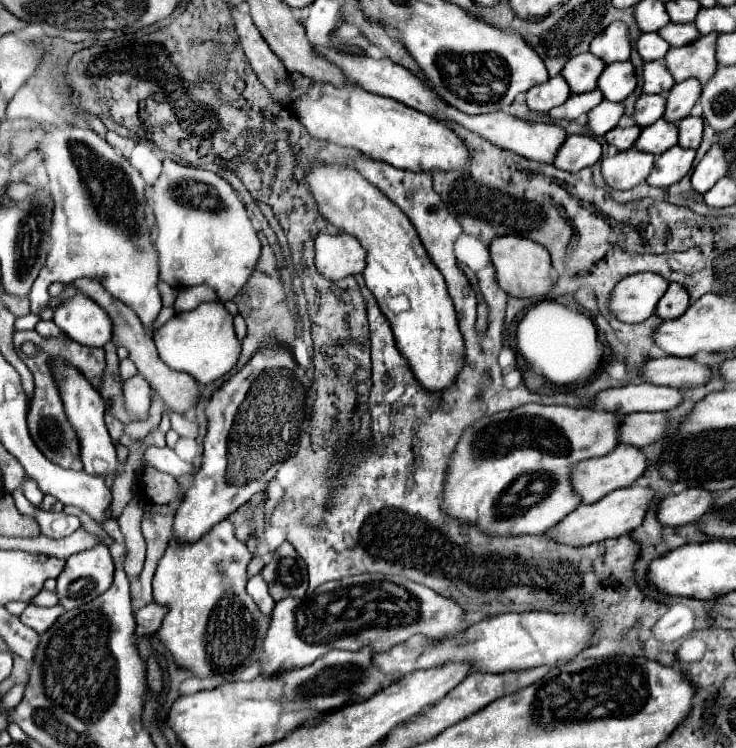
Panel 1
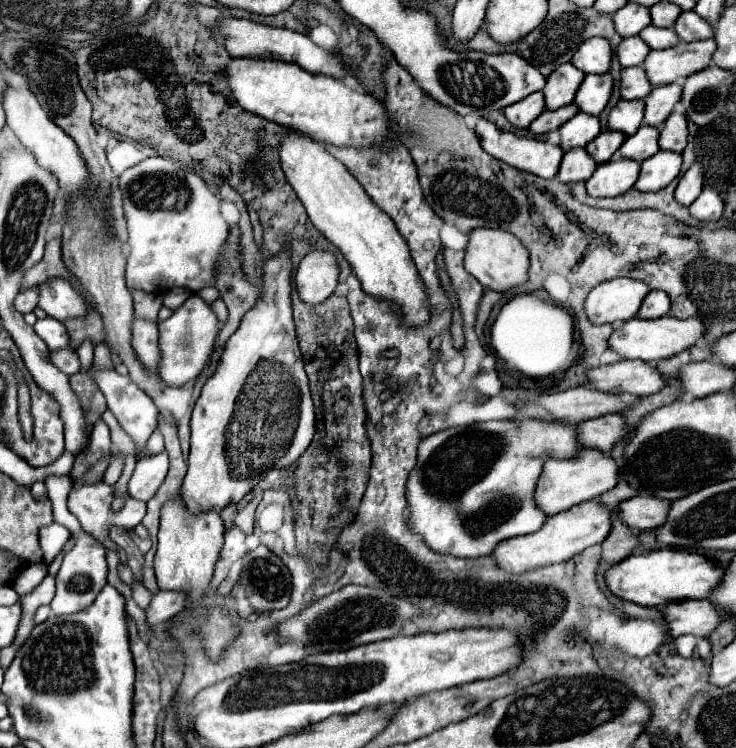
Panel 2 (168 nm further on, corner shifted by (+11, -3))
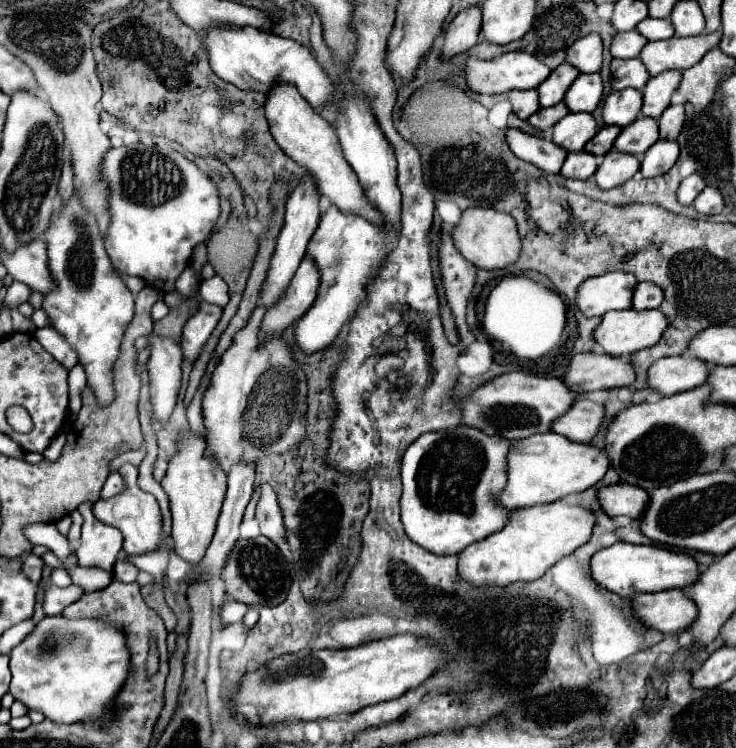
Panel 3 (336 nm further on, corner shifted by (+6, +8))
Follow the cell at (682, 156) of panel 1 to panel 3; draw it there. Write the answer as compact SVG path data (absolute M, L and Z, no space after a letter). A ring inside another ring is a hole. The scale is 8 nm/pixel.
M659 139L643 157L641 161L641 173L643 177L659 177L665 175L679 157L679 145L677 141L665 141Z

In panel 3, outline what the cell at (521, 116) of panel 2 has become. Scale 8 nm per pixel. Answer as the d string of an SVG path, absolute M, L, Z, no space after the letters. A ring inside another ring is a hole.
M537 89L511 91L511 93L509 93L509 99L511 99L511 105L513 105L513 113L515 113L519 119L529 119L533 113L537 113L537 111L541 109Z

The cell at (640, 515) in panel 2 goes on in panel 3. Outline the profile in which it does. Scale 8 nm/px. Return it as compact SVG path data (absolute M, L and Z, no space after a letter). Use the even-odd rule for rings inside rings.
M617 483L599 491L599 503L609 517L627 515L631 519L641 519L649 505L649 493L631 483Z

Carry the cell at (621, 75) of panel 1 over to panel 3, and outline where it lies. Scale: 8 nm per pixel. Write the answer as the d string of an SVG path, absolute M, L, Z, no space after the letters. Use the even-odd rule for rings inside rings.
M583 73L579 75L565 95L565 103L571 111L595 111L603 97L603 81L599 73Z

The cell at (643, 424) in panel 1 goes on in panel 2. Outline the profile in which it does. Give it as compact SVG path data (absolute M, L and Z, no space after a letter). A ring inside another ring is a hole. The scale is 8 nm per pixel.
M608 414L596 420L586 420L586 424L576 426L576 440L582 448L596 448L600 452L610 452L612 446L624 436L626 426L620 414Z

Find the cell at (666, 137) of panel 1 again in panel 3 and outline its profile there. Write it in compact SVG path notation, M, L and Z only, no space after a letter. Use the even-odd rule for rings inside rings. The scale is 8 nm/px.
M639 117L637 121L633 121L631 125L627 125L621 131L615 147L623 153L631 153L631 155L641 157L657 141L659 141L657 121L651 117Z

